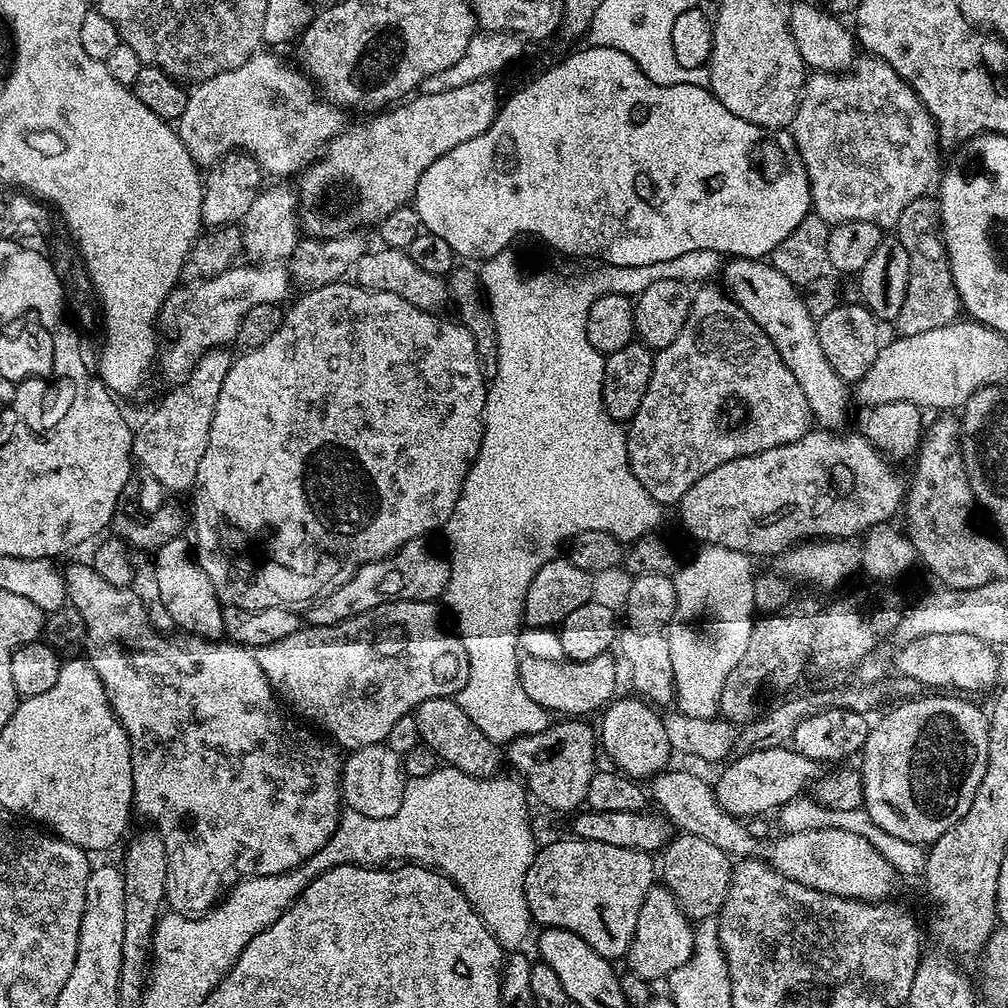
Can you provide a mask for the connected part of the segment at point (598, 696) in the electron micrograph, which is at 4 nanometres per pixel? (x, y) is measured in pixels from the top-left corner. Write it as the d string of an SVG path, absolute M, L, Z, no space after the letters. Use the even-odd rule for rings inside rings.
M610 652L599 655L598 658L571 662L557 662L555 659L547 660L524 654L517 659L516 673L522 692L532 702L544 711L552 714L558 712L561 716L570 718L603 709L615 697L614 692L620 684L615 655Z

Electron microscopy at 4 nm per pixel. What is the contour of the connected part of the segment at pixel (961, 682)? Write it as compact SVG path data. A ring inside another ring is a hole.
M926 634L899 645L898 651L895 671L906 678L914 678L928 690L955 689L960 694L972 694L968 692L990 687L1000 672L997 649L971 634Z

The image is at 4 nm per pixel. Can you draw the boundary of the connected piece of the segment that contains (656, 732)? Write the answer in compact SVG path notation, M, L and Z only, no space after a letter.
M639 698L628 700L613 699L603 709L600 724L598 723L598 740L608 751L608 756L613 760L615 767L629 778L645 776L651 778L659 776L669 767L674 753L670 742L667 741L666 730L661 715Z

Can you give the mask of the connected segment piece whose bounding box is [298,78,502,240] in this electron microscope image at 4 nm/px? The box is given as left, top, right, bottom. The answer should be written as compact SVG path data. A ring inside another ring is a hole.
M492 78L487 80L475 80L474 82L466 82L466 86L458 86L455 90L442 90L442 94L413 95L411 98L397 103L391 110L384 110L379 114L373 115L376 117L366 124L360 124L357 128L349 127L347 130L341 132L339 136L334 137L334 139L328 143L328 147L323 155L313 160L303 172L299 173L298 223L301 229L303 229L309 237L318 240L329 240L330 238L345 236L347 232L364 230L367 224L372 224L372 226L379 225L380 221L384 220L390 214L394 214L394 210L405 207L405 205L415 197L418 178L422 178L422 174L426 170L426 166L430 166L430 162L442 158L442 154L454 150L454 146L458 146L462 142L470 142L470 138L478 138L478 134L482 134L492 125L497 112L500 111L502 103L501 97L496 97L496 84L494 81L495 79Z

